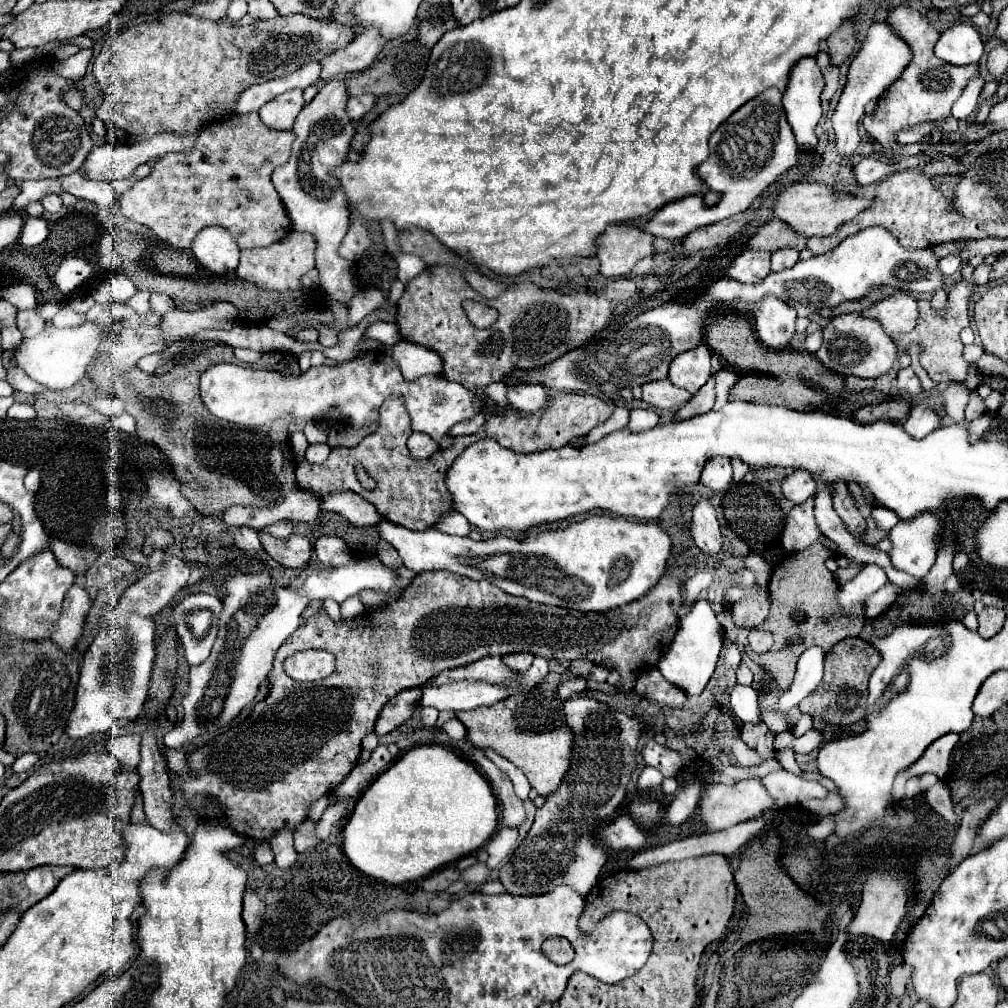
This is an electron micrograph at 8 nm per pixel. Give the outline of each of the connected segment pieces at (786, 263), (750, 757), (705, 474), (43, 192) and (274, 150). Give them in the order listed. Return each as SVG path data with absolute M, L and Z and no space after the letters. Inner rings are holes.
M780 249L772 253L772 271L784 271L794 267L794 263L798 261L798 253L792 249Z
M736 739L736 753L734 753L734 759L736 759L736 765L742 765L742 767L754 767L754 765L760 765L760 757L754 749L750 749L742 739Z
M710 459L702 471L700 483L714 489L714 491L724 491L732 483L732 465L728 459Z
M54 177L54 179L38 179L38 181L24 181L24 185L20 185L22 193L16 197L12 211L16 213L24 213L28 203L40 201L50 193L60 195L62 189L62 177Z
M248 113L248 115L224 115L222 119L210 121L210 123L204 127L204 131L200 131L200 135L198 135L196 145L194 145L192 151L188 151L188 153L168 153L168 155L160 157L160 159L156 161L156 165L152 167L152 171L150 171L148 177L136 181L136 183L130 187L130 191L118 195L118 207L120 207L122 215L136 222L136 224L128 226L128 228L131 228L130 231L145 233L147 230L151 230L158 235L160 239L164 239L166 243L170 243L172 247L182 249L182 251L188 251L188 249L192 247L194 237L196 237L204 227L210 227L210 225L218 225L218 227L224 227L226 231L230 231L230 235L234 237L234 241L238 243L240 249L254 249L254 247L272 245L272 243L284 239L284 237L292 231L292 223L290 223L290 219L288 219L288 215L286 215L286 211L284 211L284 205L282 205L282 201L280 201L280 195L276 193L276 189L274 189L274 185L272 185L272 181L270 181L272 169L276 169L278 165L284 165L284 163L288 161L292 143L294 143L292 131L274 131L274 129L266 127L266 125L260 121L258 113Z

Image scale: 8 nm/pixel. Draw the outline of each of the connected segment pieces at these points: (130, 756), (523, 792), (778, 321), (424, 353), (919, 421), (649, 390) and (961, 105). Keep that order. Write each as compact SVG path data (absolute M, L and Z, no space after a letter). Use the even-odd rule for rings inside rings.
M116 735L106 741L106 749L122 763L124 769L136 769L140 763L140 735Z
M483 749L483 752L488 759L492 759L492 761L494 761L494 763L496 763L496 765L510 777L510 781L514 783L514 791L516 791L516 795L518 795L522 801L526 801L526 799L528 799L528 791L530 791L530 783L528 783L526 775L524 775L520 769L516 769L510 761L506 761L504 757L500 757L500 755L495 753L492 749Z
M768 295L768 299L760 301L760 307L754 315L754 329L758 339L770 349L784 349L794 335L796 311L780 299Z
M400 341L392 347L382 345L382 351L388 353L400 367L406 381L414 381L422 375L440 375L442 371L442 359L434 351L412 345L410 341Z
M936 399L936 409L934 409L934 403L930 403L930 401L918 401L912 407L912 411L902 427L906 429L908 435L912 435L916 439L924 439L938 427L942 413L944 413L944 405L938 399Z
M670 379L650 381L642 385L642 401L656 409L678 409L690 401L690 393L676 387Z
M976 75L976 77L968 83L966 91L962 93L962 97L954 103L954 107L952 107L952 117L954 117L954 119L966 121L966 119L978 109L978 97L980 97L982 87L984 87L984 79L982 79L982 75Z

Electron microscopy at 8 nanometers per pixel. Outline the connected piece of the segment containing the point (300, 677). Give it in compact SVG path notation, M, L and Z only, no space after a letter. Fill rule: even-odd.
M302 651L284 661L284 671L296 681L318 681L334 671L334 655L328 651Z

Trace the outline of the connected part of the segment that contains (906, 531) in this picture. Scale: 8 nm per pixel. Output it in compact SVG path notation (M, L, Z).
M922 513L912 521L900 521L888 533L892 543L888 553L892 567L924 581L936 561L940 529L940 519L934 513Z

